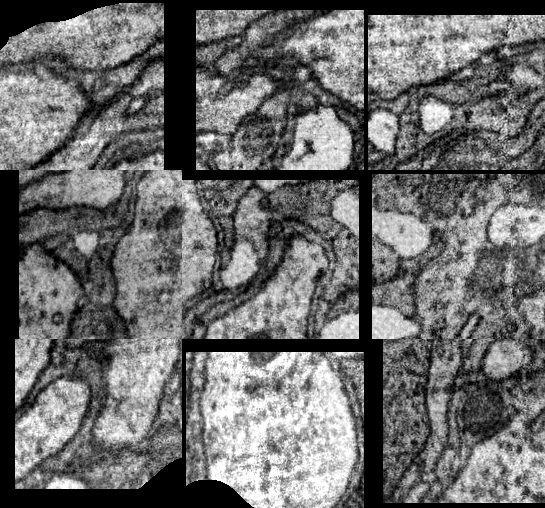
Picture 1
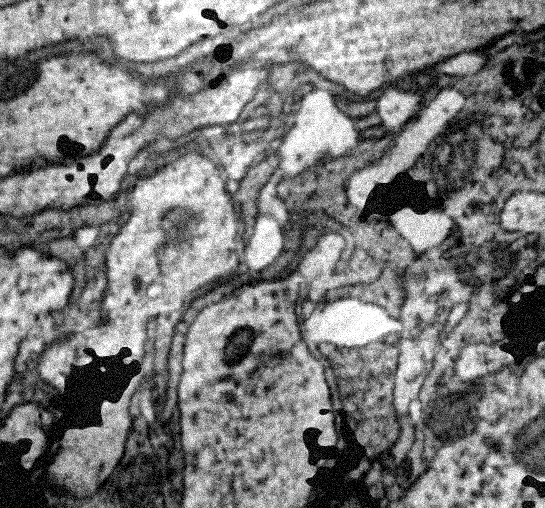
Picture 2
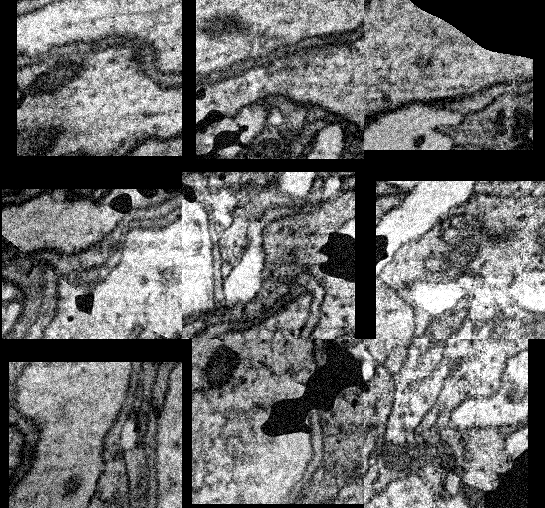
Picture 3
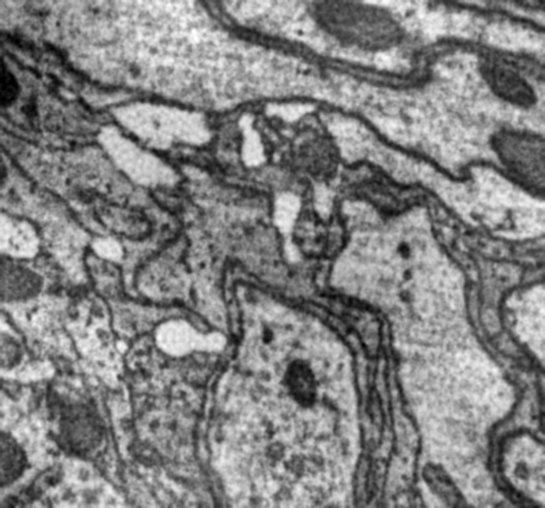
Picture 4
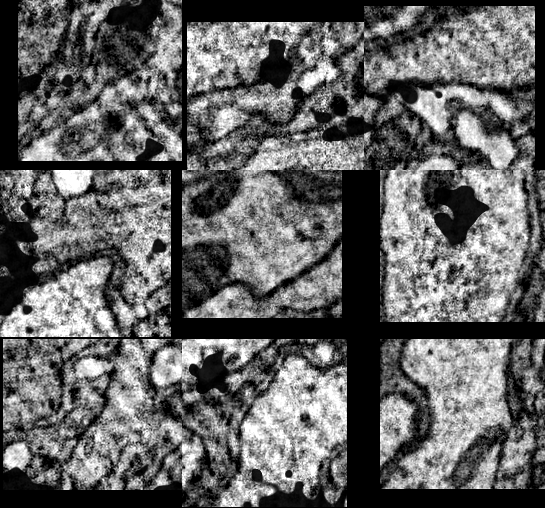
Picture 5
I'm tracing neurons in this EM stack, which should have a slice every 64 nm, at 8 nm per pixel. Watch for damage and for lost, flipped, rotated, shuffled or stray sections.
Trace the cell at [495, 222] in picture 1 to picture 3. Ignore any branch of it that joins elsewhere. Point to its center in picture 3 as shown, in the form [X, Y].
[540, 292]

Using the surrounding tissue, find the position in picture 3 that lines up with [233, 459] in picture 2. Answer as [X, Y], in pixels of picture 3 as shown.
[210, 472]

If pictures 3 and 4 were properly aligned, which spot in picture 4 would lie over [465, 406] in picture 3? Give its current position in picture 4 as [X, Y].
[55, 371]

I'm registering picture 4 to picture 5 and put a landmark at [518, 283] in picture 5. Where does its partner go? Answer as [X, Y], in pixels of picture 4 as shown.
[228, 494]

